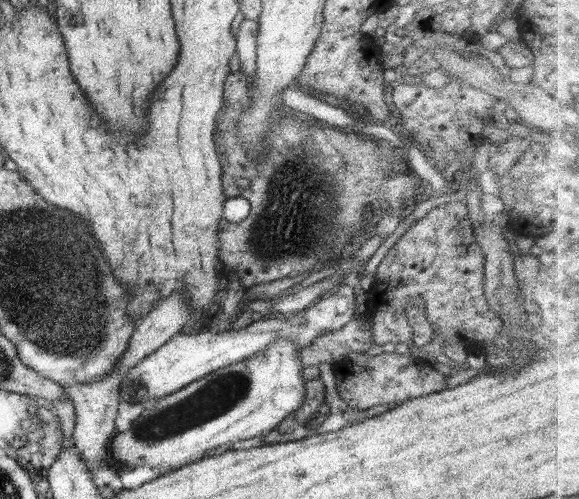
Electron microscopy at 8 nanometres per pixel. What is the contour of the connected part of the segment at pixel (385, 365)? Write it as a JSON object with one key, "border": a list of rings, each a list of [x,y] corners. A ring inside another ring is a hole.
{"border":[[[400,353],[375,355],[365,365],[358,365],[348,359],[335,363],[338,375],[336,390],[348,407],[366,410],[380,404],[394,404],[427,394],[440,392],[446,388],[446,374],[440,373],[430,362]]]}

